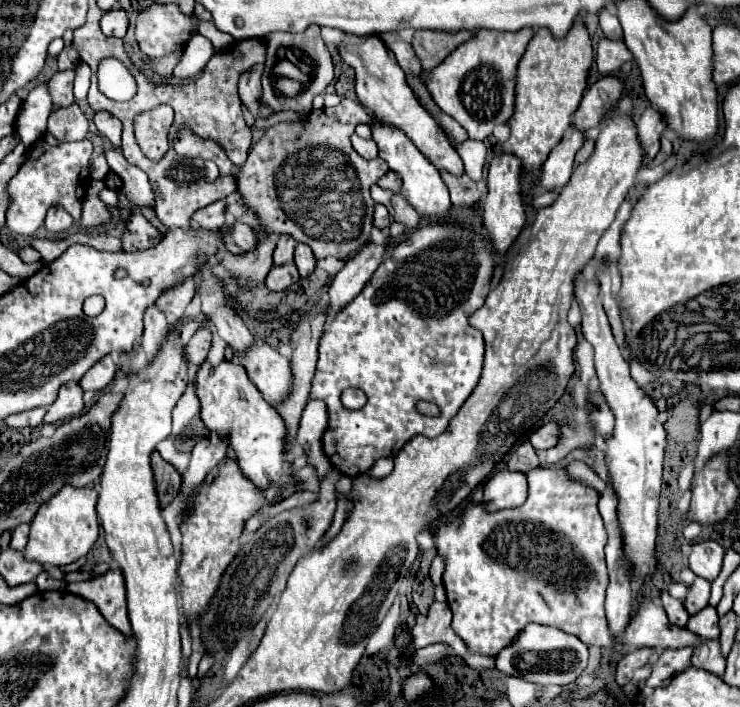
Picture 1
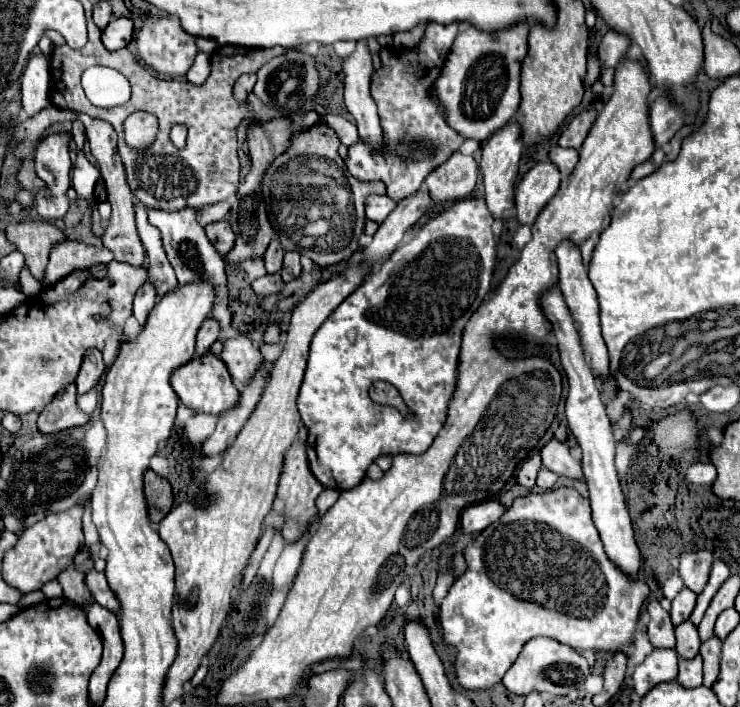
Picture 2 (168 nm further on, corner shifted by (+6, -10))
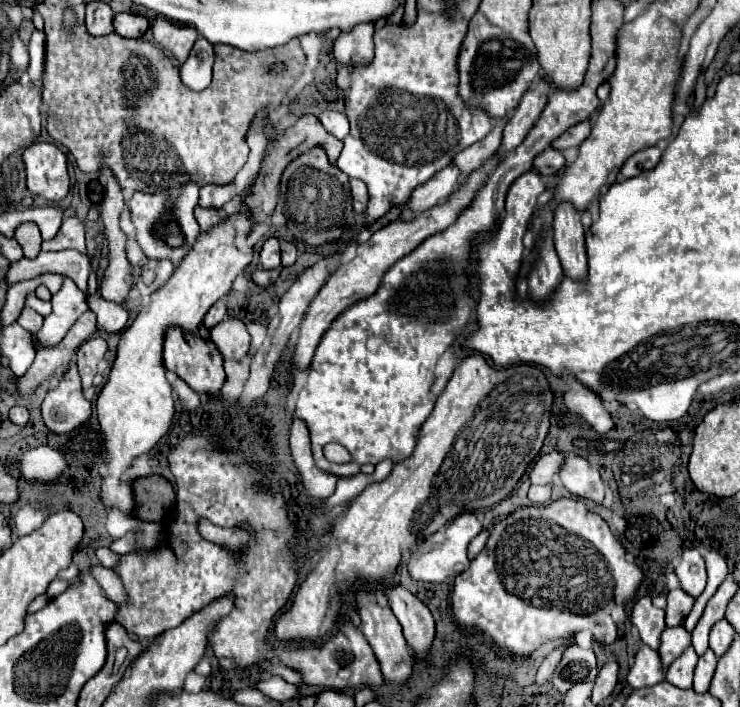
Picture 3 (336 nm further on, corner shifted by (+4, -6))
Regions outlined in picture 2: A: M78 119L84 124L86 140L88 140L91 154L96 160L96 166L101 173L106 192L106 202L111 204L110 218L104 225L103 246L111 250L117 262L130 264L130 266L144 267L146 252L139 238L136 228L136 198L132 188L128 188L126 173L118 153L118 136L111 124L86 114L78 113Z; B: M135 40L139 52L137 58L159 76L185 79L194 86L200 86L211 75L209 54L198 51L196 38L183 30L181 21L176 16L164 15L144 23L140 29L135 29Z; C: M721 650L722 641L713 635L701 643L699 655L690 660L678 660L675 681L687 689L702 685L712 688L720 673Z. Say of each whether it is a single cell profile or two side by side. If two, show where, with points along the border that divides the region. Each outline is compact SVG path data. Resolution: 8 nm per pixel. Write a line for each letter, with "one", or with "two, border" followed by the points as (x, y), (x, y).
A: one
B: two, border (197, 50), (190, 67), (185, 73), (185, 78)
C: two, border (699, 654), (702, 664), (702, 684)

